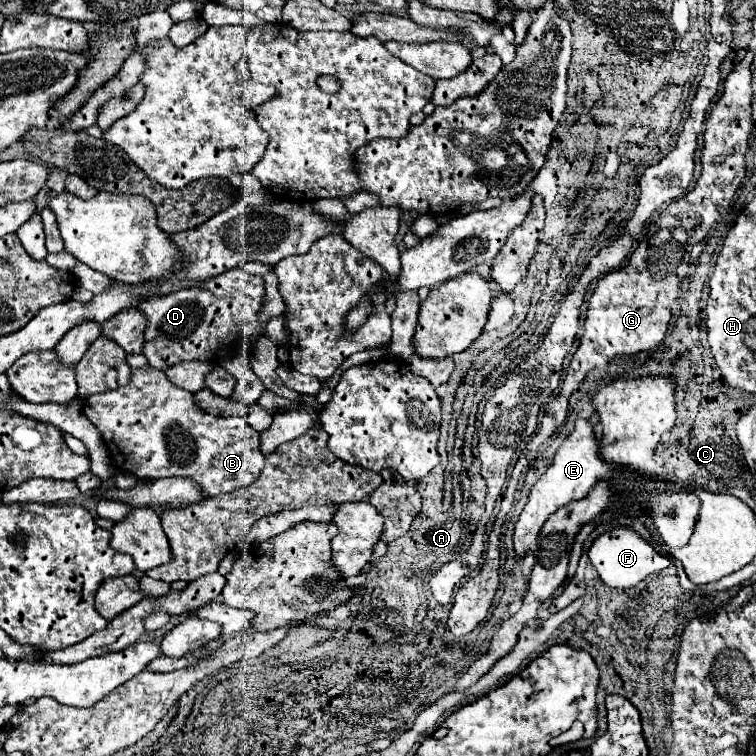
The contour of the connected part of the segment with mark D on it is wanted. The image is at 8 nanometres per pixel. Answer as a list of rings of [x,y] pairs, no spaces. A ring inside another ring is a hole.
[[[241,267],[229,269],[211,281],[205,281],[191,289],[181,289],[161,297],[147,297],[147,301],[139,303],[139,311],[147,319],[145,329],[145,345],[143,355],[147,357],[149,365],[155,369],[169,369],[183,361],[207,361],[217,363],[225,357],[235,357],[253,351],[257,339],[265,333],[265,325],[259,323],[259,307],[263,303],[263,279],[259,275],[251,275]]]

